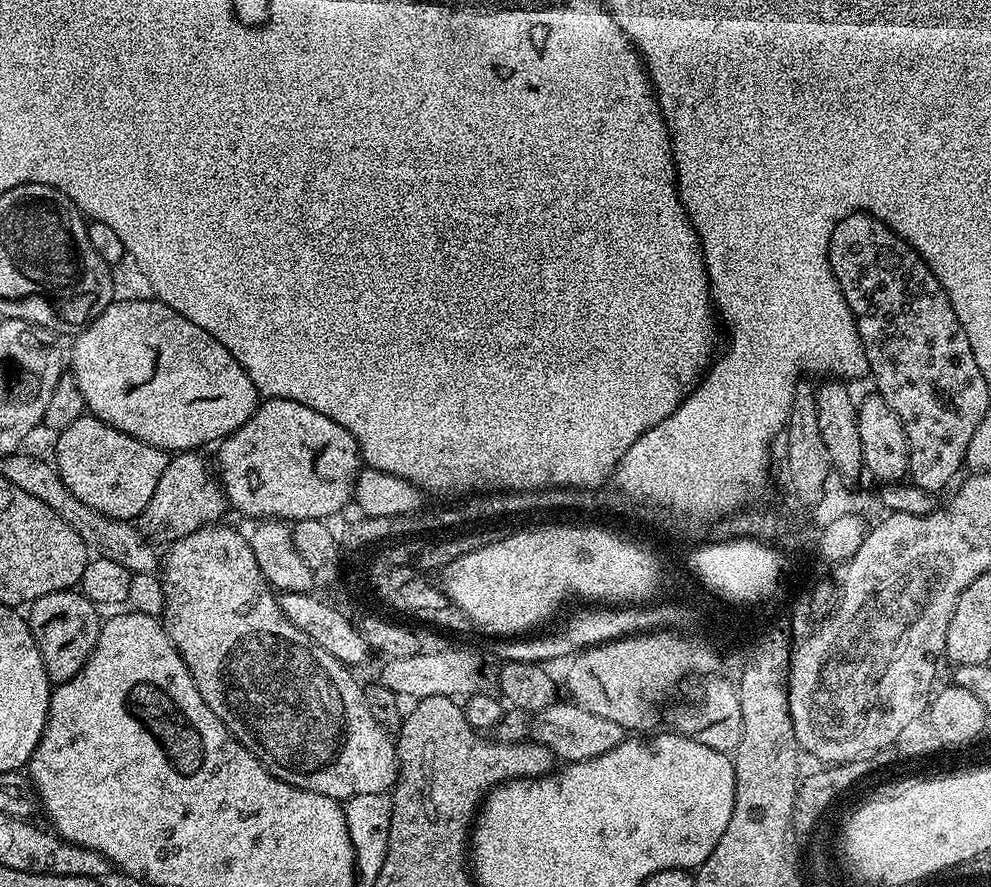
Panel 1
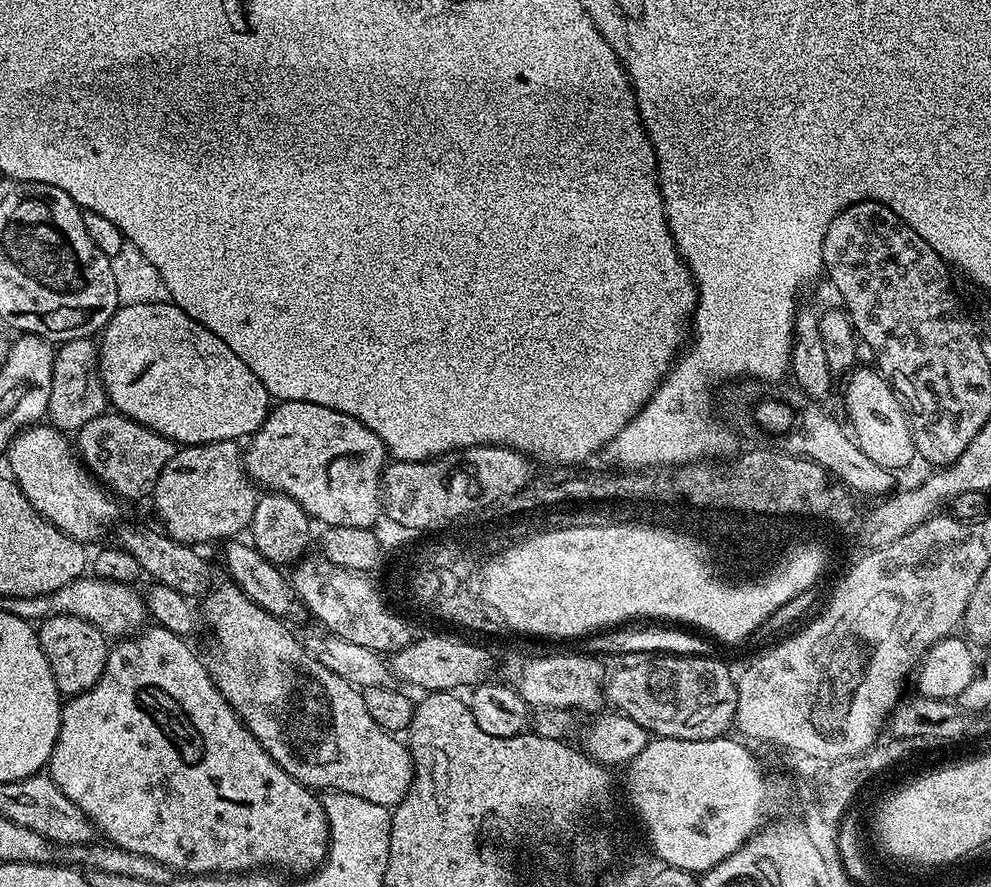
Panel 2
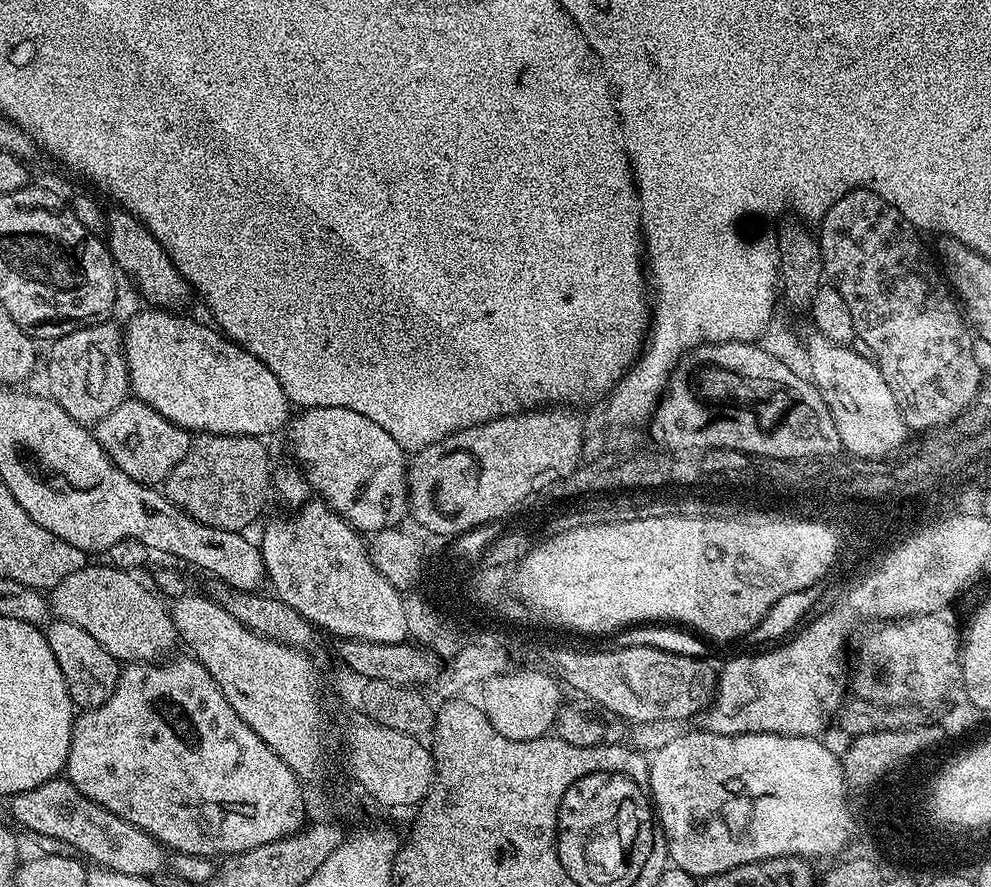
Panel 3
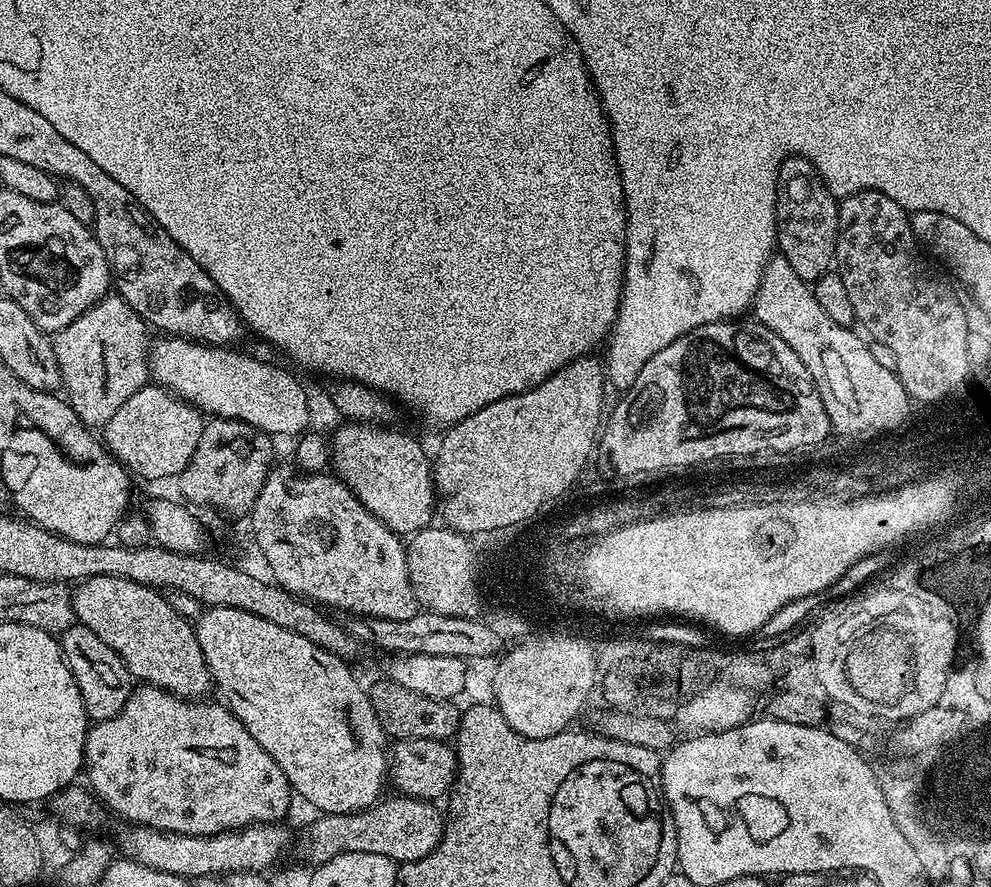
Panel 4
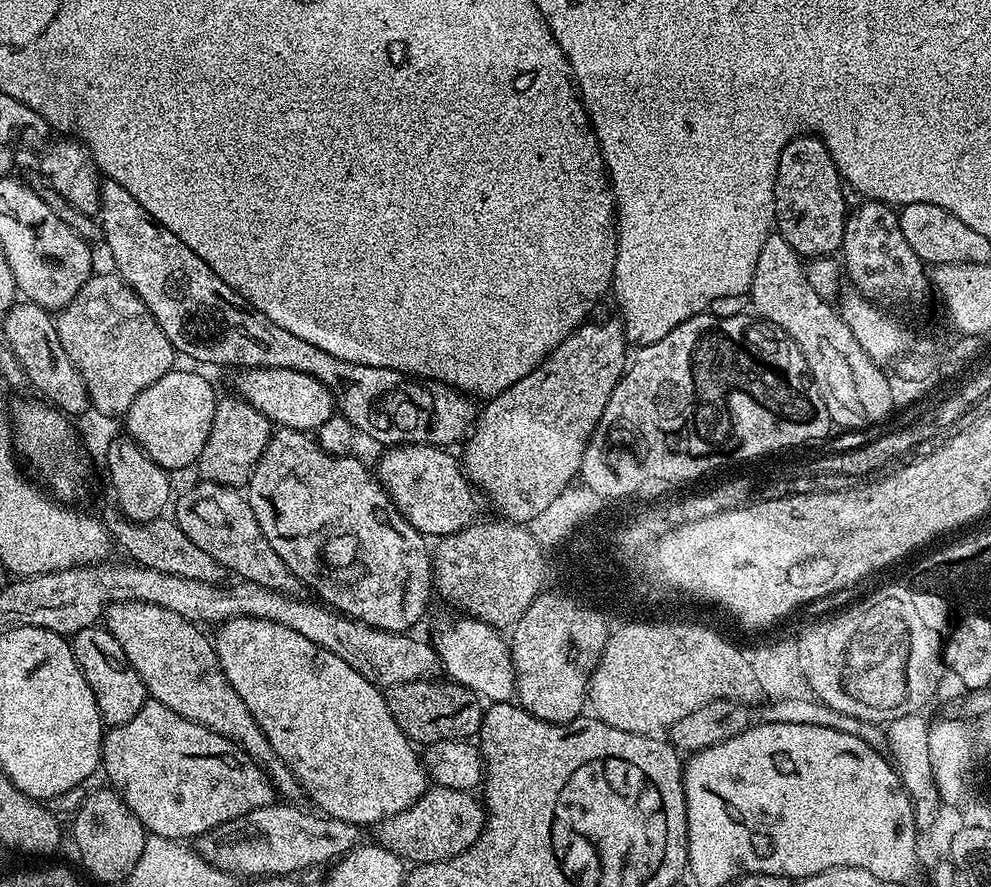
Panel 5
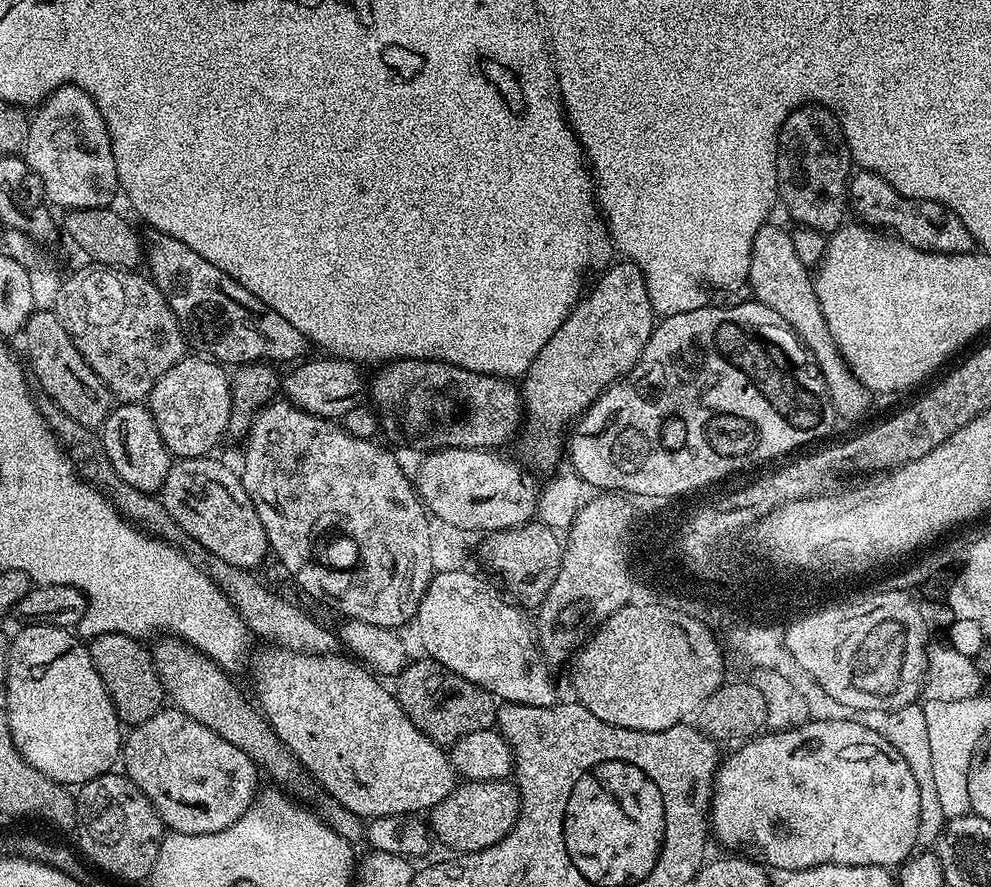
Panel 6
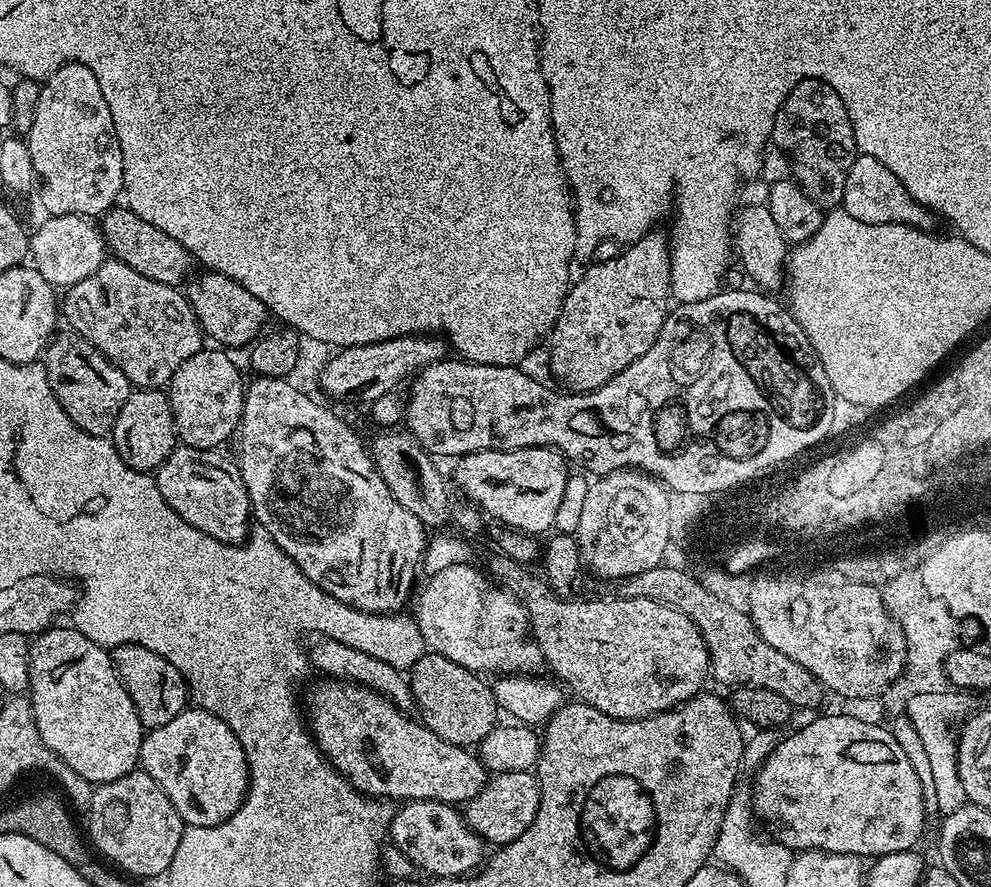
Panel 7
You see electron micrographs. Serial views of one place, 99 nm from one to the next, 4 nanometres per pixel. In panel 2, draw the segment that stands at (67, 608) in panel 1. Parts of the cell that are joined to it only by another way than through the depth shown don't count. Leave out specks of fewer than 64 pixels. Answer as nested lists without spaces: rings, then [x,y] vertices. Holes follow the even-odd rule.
[[[70,614],[47,616],[39,621],[38,635],[42,650],[46,654],[46,662],[50,662],[50,670],[54,674],[54,682],[58,686],[61,697],[71,698],[82,694],[102,679],[110,640],[93,624]]]

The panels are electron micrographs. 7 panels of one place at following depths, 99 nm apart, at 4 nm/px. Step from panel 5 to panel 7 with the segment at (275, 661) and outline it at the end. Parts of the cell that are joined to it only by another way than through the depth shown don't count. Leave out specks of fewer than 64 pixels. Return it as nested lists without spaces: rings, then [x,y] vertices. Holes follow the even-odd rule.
[[[324,678],[321,681],[308,696],[306,727],[320,748],[320,753],[363,796],[379,798],[384,802],[437,800],[443,804],[464,806],[488,783],[490,773],[475,751],[438,738],[438,734],[423,724],[406,717],[408,715],[395,708],[382,694],[364,688],[361,684],[349,684],[347,680]]]

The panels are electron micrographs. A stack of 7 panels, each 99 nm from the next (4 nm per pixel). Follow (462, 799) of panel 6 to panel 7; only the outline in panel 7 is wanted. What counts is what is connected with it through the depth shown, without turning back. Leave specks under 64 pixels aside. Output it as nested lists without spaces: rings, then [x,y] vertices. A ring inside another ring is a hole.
[[[501,772],[495,778],[489,779],[484,789],[468,801],[462,815],[465,822],[480,835],[481,840],[492,846],[503,846],[514,842],[518,834],[526,834],[530,822],[534,822],[534,814],[538,814],[538,802],[540,801],[540,781],[532,772]]]

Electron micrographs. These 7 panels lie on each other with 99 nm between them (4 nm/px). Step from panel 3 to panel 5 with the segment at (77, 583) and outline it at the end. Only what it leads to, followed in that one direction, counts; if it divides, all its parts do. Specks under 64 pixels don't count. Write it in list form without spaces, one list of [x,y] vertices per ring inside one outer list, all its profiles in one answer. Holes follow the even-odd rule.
[[[117,600],[107,605],[102,616],[108,632],[114,634],[122,654],[134,666],[138,678],[142,678],[147,695],[162,706],[174,710],[182,718],[198,726],[206,726],[214,734],[237,744],[256,765],[264,770],[272,787],[281,797],[296,798],[302,789],[296,781],[296,775],[278,758],[274,746],[262,734],[254,722],[246,702],[238,698],[234,686],[226,678],[218,662],[216,645],[203,627],[191,624],[182,614],[166,610],[157,604],[147,604],[141,600]]]

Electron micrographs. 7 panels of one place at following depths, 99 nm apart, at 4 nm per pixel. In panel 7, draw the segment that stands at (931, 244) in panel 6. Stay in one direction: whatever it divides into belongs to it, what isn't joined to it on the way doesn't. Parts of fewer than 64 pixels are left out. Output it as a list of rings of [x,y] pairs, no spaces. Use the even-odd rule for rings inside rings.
[[[857,155],[854,166],[850,166],[850,174],[846,174],[846,194],[842,210],[850,214],[850,218],[858,218],[858,222],[870,222],[871,224],[901,224],[917,228],[923,232],[932,232],[937,217],[926,206],[918,203],[911,194],[878,162],[878,158]]]

